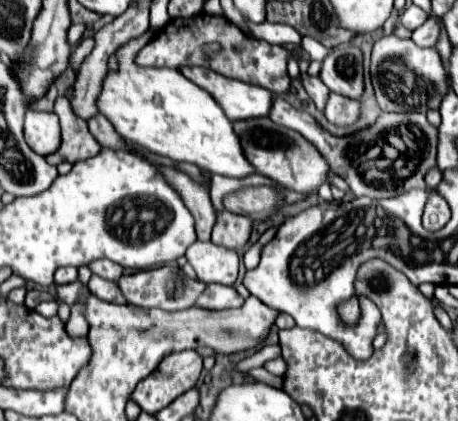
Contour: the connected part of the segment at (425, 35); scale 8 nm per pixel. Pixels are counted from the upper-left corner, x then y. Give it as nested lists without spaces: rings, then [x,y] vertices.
[[[440,17],[428,19],[422,27],[418,27],[412,33],[412,41],[416,41],[416,45],[422,45],[422,47],[434,47],[438,43],[440,29],[442,29],[442,19]]]

